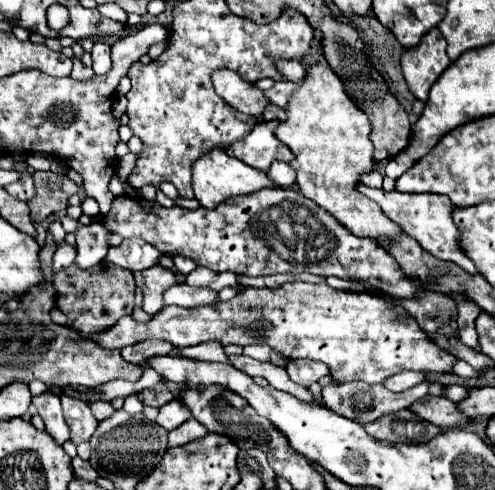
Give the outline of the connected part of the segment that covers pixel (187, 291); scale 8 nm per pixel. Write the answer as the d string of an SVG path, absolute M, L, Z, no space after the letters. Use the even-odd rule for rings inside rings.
M177 283L167 293L163 293L165 305L177 305L177 307L201 307L201 305L213 305L217 303L219 295L211 289L195 289L187 283Z

